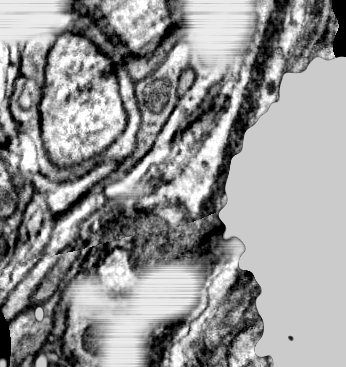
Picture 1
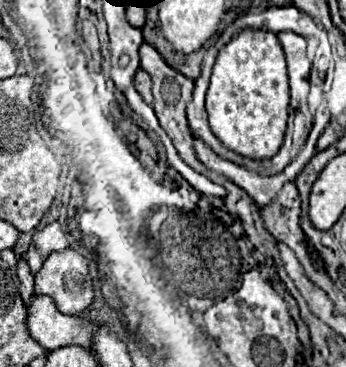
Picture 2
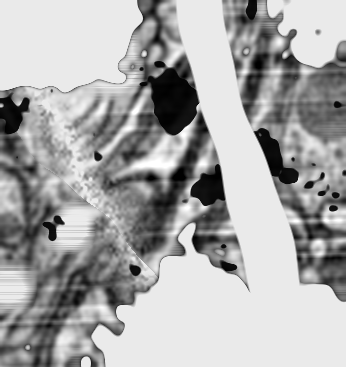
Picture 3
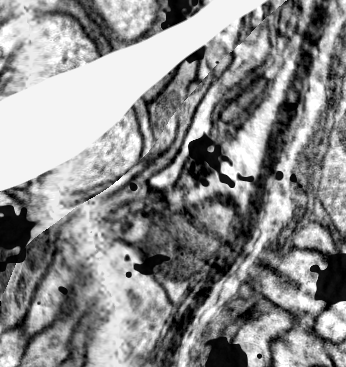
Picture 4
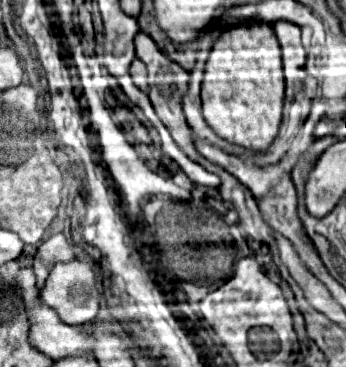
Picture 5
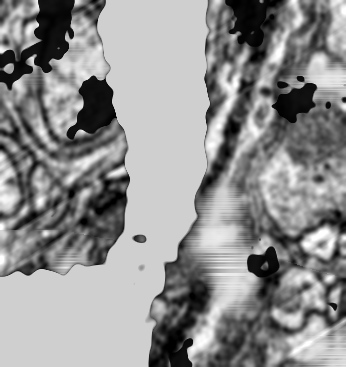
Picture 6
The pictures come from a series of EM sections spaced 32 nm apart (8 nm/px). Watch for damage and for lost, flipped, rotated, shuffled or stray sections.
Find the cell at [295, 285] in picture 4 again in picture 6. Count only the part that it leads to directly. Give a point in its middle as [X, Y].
[300, 291]

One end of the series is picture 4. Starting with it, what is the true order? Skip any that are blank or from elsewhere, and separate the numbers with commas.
4, 1, 3, 5, 2, 6

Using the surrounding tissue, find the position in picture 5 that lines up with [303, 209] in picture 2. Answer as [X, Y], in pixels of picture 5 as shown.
[298, 197]

